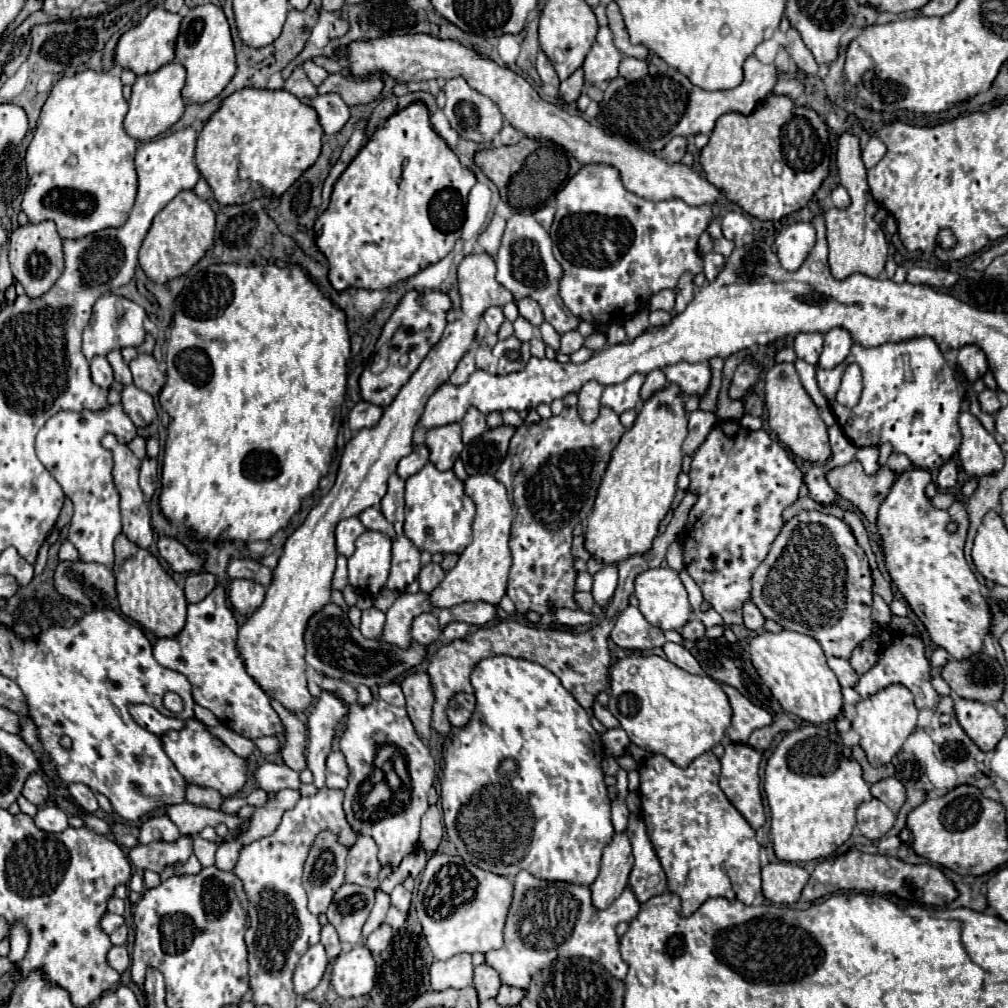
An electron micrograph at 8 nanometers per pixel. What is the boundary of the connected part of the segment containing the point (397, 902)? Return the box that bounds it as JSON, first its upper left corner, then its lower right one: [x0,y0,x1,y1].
[391,888,411,914]

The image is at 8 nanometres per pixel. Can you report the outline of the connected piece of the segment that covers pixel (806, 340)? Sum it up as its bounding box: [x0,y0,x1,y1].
[795,332,823,364]

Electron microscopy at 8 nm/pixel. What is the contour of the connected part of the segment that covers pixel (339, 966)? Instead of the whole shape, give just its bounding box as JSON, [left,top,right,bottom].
[331,944,375,998]

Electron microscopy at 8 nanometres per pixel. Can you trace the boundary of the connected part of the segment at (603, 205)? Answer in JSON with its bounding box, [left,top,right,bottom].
[549,164,713,326]

